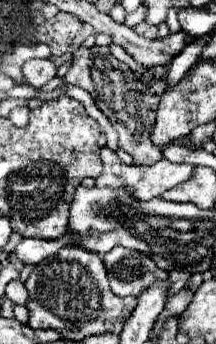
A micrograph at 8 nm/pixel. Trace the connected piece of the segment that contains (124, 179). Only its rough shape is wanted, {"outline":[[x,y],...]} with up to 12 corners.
{"outline":[[107,146],[97,186],[127,188],[139,200],[189,180],[193,164],[161,158],[127,166]]}

